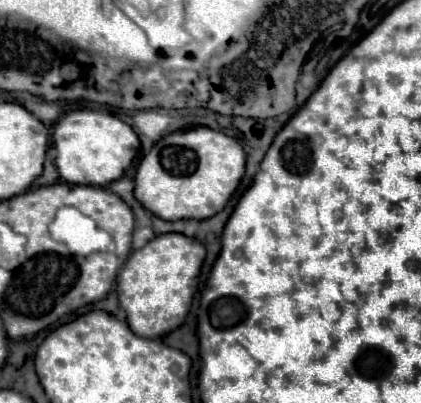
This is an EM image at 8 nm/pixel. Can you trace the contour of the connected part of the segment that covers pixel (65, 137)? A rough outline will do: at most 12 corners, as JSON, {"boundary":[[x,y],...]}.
{"boundary":[[97,110],[53,128],[69,184],[107,186],[139,150],[133,128]]}

